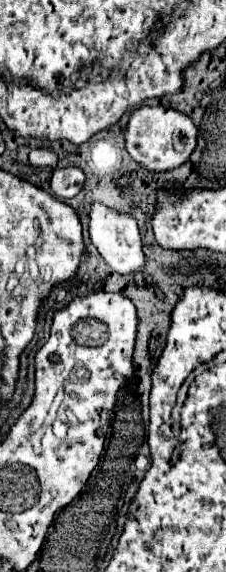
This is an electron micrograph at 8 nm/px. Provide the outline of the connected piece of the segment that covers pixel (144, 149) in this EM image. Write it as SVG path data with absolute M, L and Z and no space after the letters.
M145 105L145 107L137 109L131 115L131 121L129 121L127 133L125 133L125 147L127 147L129 155L145 169L157 171L157 173L171 171L171 169L183 165L189 159L189 155L193 153L195 143L197 143L195 123L187 115L183 115L171 107L163 107L163 105L153 105L153 107Z

